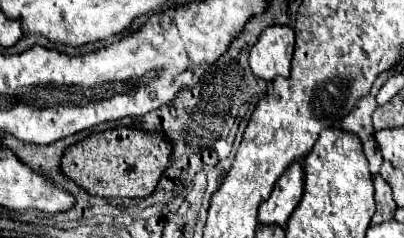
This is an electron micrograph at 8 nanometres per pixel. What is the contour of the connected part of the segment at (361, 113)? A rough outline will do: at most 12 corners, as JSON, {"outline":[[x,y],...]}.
{"outline":[[364,96],[344,118],[342,128],[366,142],[374,134],[374,96]]}

